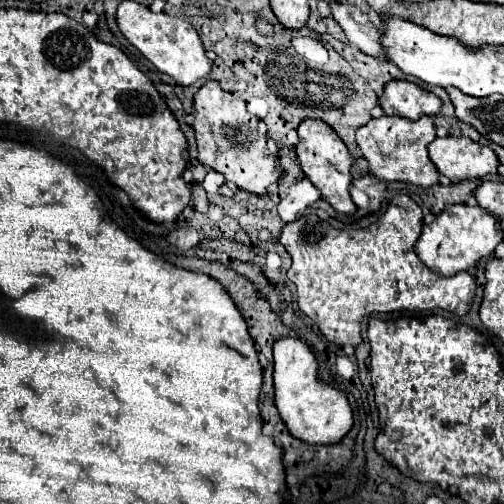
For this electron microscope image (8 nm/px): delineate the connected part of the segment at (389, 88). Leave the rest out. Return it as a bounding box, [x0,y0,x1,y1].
[378,81,442,121]

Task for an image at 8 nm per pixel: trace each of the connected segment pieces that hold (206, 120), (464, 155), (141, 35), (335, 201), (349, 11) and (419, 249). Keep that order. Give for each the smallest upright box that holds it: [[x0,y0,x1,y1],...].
[[194,81,282,195],[428,137,498,183],[116,1,210,85],[296,119,358,215],[330,1,384,57],[416,205,502,277]]

